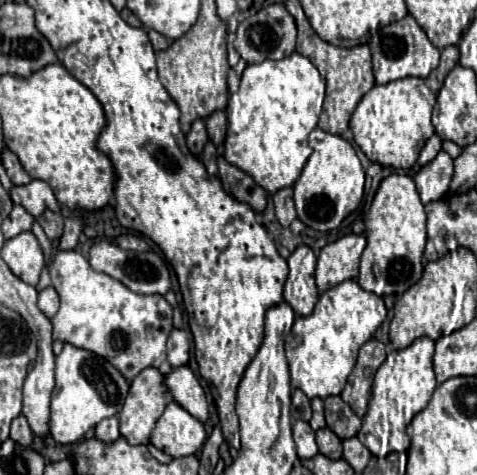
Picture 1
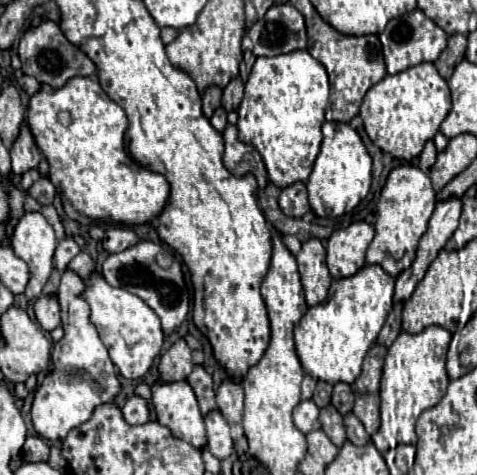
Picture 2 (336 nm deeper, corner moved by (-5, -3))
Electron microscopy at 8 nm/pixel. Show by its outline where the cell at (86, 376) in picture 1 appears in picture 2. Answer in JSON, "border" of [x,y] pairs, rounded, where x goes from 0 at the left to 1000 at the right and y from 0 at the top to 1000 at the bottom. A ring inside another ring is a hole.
{"border":[[[138,566],[130,575],[130,592],[122,604],[134,709],[122,722],[113,722],[113,739],[109,739],[113,777],[75,819],[67,844],[71,903],[80,907],[84,920],[105,928],[134,924],[147,903],[189,882],[201,853],[239,844],[239,836],[252,823],[243,773],[231,760],[226,739],[210,718],[201,688],[189,680],[189,646],[180,629],[172,629],[172,613],[176,613],[176,587],[159,571]]]}

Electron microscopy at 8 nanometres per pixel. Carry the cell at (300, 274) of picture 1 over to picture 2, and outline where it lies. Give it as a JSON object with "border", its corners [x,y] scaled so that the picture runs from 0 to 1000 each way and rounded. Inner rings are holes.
{"border":[[[654,499],[642,512],[633,512],[633,524],[621,537],[621,545],[625,545],[625,571],[633,583],[642,638],[654,646],[683,634],[696,583],[683,562],[683,524],[675,507]]]}

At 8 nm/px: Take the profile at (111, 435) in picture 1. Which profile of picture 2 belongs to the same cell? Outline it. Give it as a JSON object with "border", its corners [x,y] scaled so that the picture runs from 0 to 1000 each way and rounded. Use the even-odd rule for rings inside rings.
{"border":[[[277,832],[264,853],[256,857],[256,869],[260,869],[260,882],[273,891],[273,895],[298,895],[298,891],[310,891],[314,886],[314,861],[310,861],[310,844],[289,836],[289,832]]]}

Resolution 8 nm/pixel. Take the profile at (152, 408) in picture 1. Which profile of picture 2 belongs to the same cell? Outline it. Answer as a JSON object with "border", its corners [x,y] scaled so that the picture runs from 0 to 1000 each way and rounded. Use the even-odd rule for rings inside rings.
{"border":[[[373,714],[340,752],[335,752],[335,798],[340,802],[382,802],[407,777],[403,764],[403,735],[394,731],[390,714]]]}

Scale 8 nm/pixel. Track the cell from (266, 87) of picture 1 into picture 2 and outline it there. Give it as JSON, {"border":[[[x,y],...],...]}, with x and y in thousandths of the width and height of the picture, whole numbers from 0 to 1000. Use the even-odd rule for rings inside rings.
{"border":[[[642,103],[612,107],[604,116],[579,116],[579,120],[541,120],[524,162],[516,171],[512,208],[499,225],[499,293],[512,301],[524,301],[541,314],[549,326],[549,339],[562,360],[562,377],[583,394],[604,394],[621,381],[642,381],[654,364],[658,335],[671,318],[675,301],[675,259],[679,259],[679,234],[692,204],[692,175],[683,145],[671,128],[662,128]]]}

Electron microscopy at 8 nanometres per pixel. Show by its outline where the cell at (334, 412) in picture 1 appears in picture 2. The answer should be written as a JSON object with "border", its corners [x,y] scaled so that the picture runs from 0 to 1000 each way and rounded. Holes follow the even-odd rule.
{"border":[[[704,806],[700,827],[696,827],[696,853],[717,869],[734,869],[742,857],[742,827],[730,806]]]}

